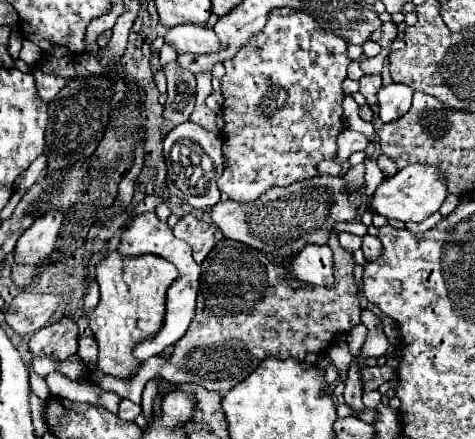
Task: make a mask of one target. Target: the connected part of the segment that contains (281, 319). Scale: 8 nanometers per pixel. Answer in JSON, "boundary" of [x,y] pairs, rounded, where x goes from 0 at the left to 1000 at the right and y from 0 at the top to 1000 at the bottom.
{"boundary":[[[701,531],[688,554],[705,581],[705,654],[638,654],[638,658],[583,658],[575,645],[575,599],[545,572],[533,572],[528,563],[516,563],[512,554],[469,544],[457,554],[457,563],[436,581],[432,599],[423,599],[423,654],[415,677],[415,713],[406,722],[406,736],[385,772],[368,781],[368,800],[356,822],[326,809],[322,818],[309,818],[293,841],[288,854],[259,868],[246,859],[213,859],[208,882],[221,891],[234,891],[251,900],[255,909],[272,909],[280,918],[297,920],[305,872],[326,859],[343,859],[347,868],[373,877],[373,872],[415,872],[427,877],[440,891],[457,891],[465,900],[478,900],[499,872],[507,872],[520,854],[528,854],[541,831],[558,813],[621,813],[642,818],[646,804],[680,804],[705,772],[709,759],[735,759],[747,740],[756,740],[756,681],[752,681],[752,645],[743,636],[743,581],[731,572],[718,572],[714,544]]]}

